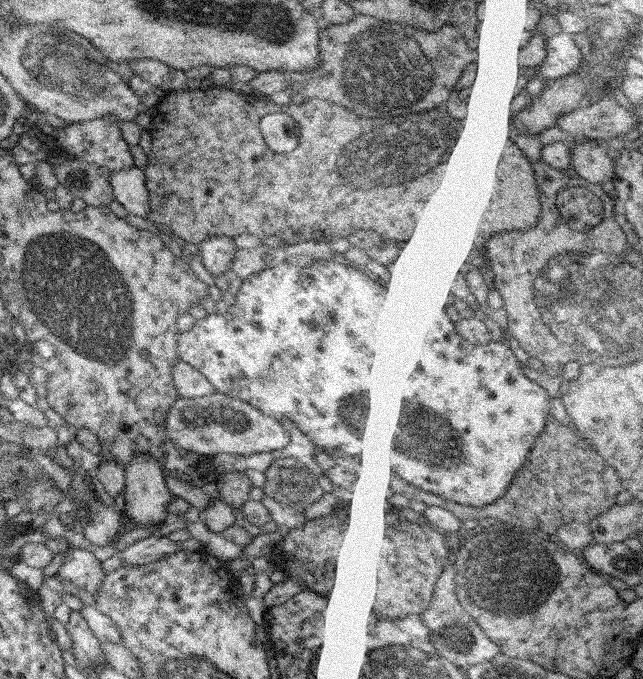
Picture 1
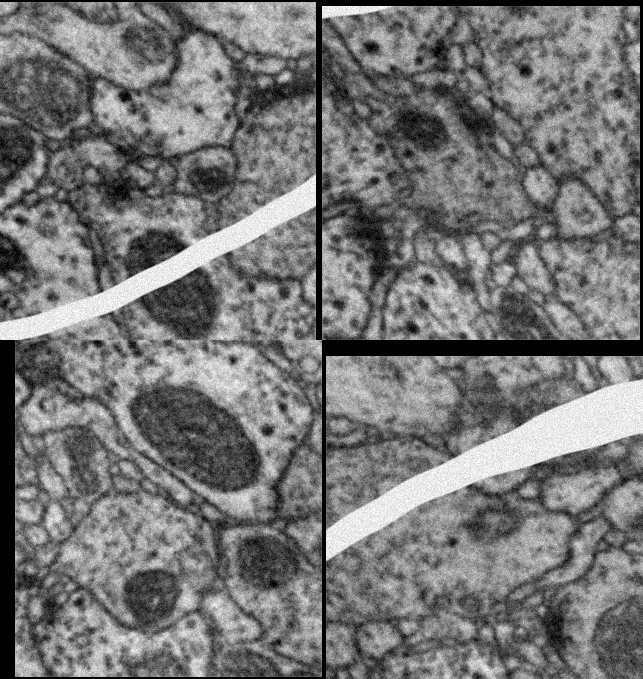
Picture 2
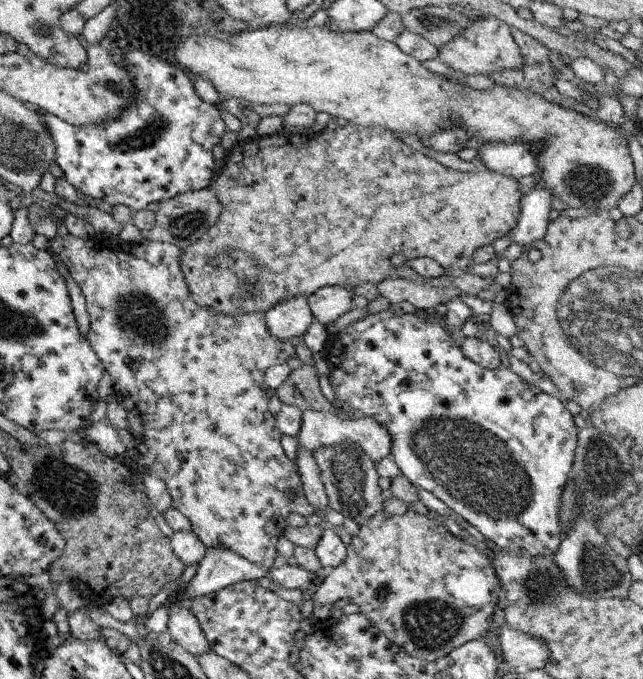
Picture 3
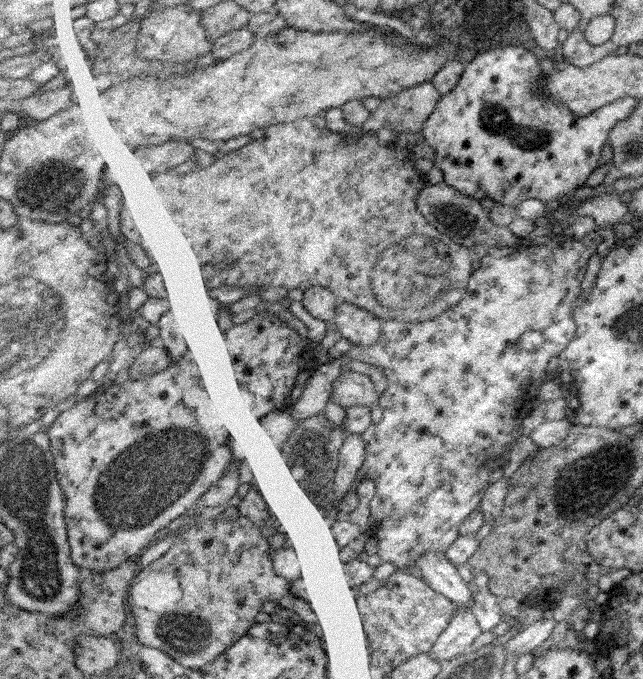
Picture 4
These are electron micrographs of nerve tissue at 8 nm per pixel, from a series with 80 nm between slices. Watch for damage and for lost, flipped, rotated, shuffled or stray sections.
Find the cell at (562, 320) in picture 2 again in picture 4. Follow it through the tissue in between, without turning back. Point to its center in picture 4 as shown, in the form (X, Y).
(407, 678)

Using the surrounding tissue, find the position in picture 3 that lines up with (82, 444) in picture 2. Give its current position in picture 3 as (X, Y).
(352, 469)

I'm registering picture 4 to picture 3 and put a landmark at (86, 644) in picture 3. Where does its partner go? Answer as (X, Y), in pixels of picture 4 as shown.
(565, 640)

